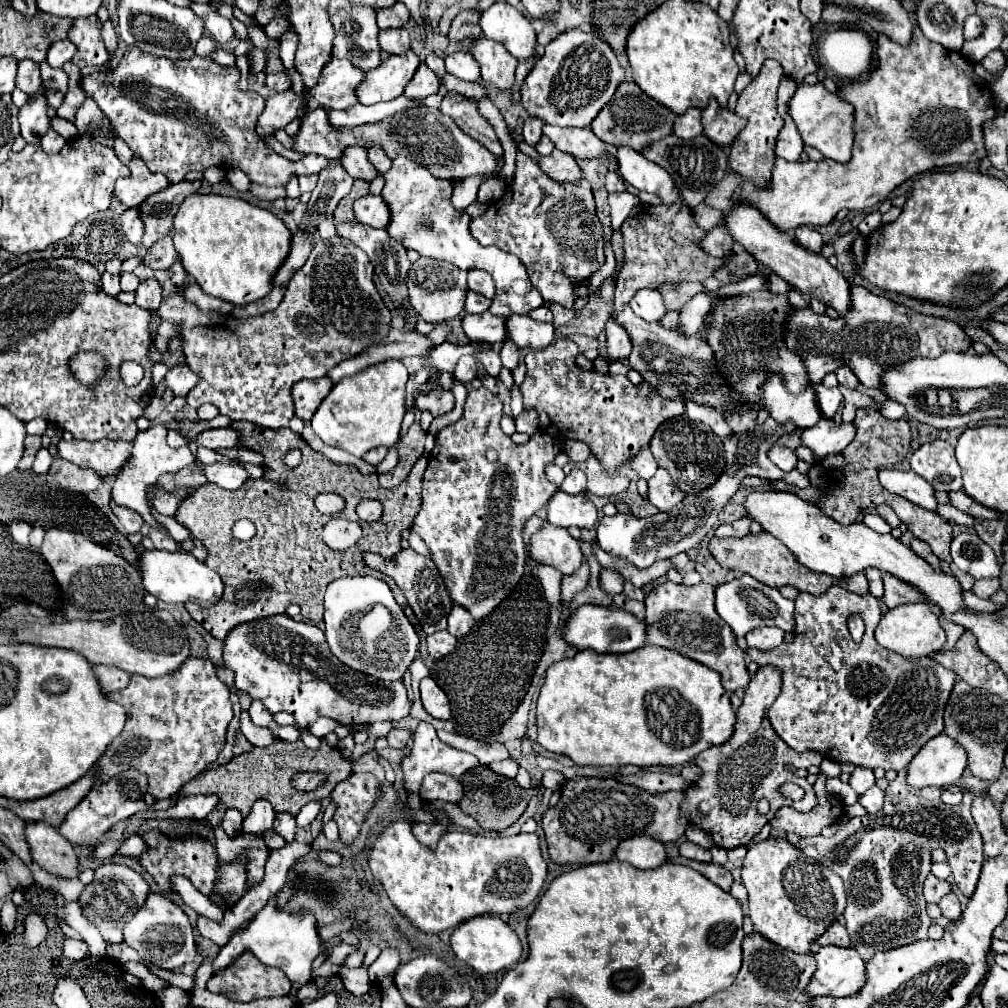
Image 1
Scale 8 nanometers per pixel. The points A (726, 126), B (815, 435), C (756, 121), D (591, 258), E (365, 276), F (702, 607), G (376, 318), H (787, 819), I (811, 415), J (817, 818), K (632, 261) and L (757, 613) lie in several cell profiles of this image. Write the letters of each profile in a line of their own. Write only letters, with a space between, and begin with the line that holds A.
A
B
C
D
E G
F
H J
I
K
L

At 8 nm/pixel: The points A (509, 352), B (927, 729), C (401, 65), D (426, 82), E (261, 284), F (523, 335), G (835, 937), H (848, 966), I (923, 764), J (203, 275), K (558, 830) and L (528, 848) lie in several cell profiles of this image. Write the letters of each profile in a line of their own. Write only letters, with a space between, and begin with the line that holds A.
A
B
C
D
E J
F
G
H
I
K
L

